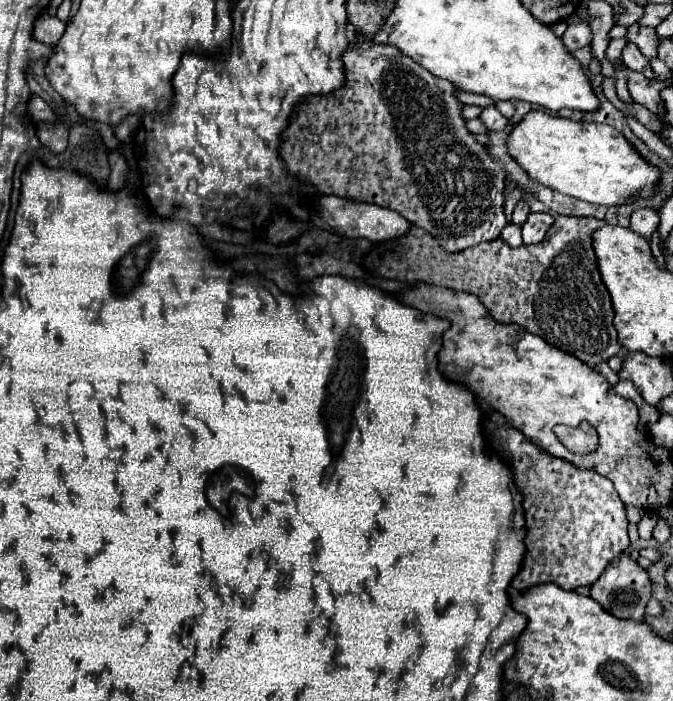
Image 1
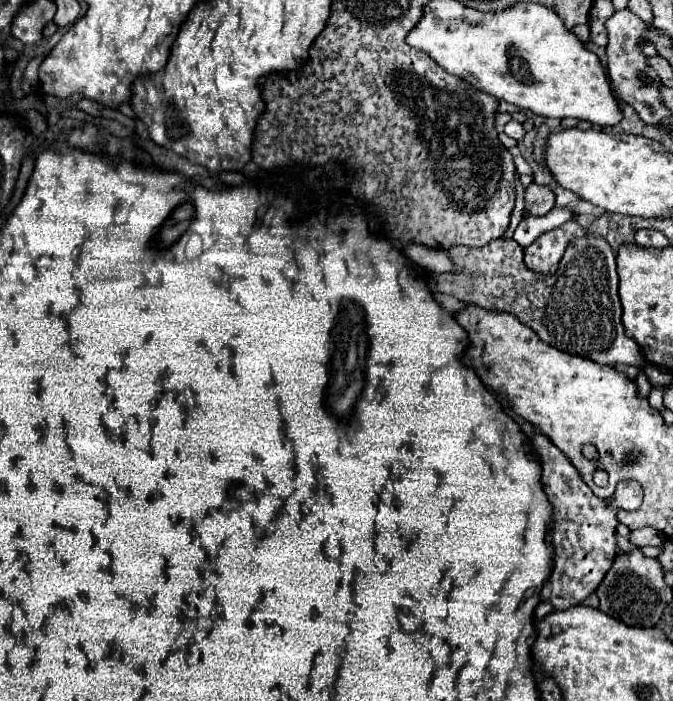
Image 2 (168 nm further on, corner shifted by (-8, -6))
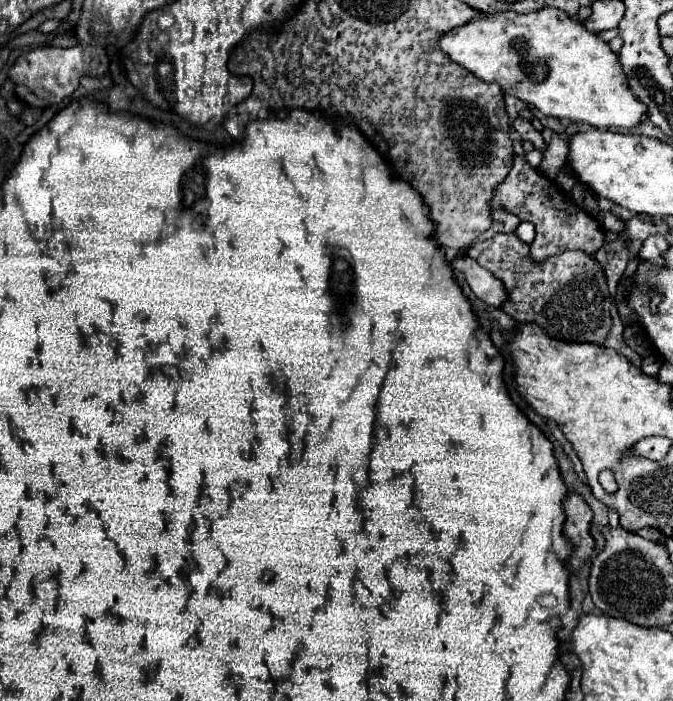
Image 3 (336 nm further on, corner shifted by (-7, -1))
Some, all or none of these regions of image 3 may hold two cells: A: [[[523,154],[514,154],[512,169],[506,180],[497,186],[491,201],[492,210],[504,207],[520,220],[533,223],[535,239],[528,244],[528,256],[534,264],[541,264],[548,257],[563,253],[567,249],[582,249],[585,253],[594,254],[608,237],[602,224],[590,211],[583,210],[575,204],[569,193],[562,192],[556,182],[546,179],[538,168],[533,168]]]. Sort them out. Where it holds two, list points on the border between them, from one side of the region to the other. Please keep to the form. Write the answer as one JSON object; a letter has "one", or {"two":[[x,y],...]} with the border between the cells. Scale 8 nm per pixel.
{"A":"one"}

